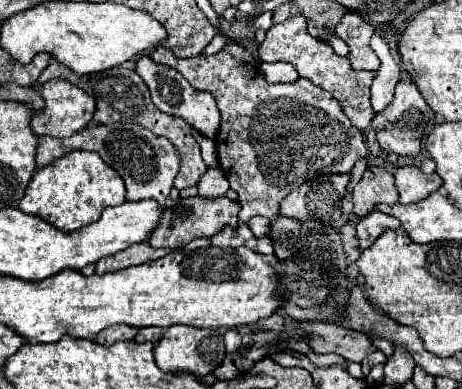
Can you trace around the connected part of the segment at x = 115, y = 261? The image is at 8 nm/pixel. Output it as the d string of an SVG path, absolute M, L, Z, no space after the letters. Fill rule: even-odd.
M141 241L137 245L131 245L129 249L121 251L121 253L115 253L115 255L109 255L109 257L103 257L101 261L97 261L95 265L95 273L107 273L107 271L117 271L117 269L125 269L125 267L131 267L131 265L141 265L141 263L147 263L147 261L155 261L163 255L167 255L173 250L169 249L155 249Z

